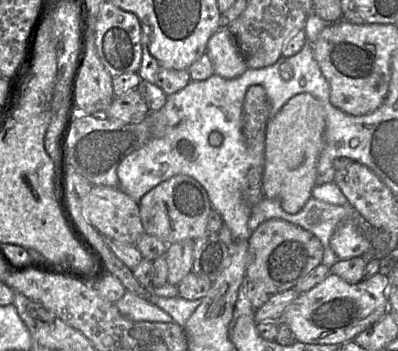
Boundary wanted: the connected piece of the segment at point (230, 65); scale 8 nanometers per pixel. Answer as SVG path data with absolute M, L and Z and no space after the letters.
M221 26L210 37L206 54L212 62L214 73L223 78L237 78L248 69L227 26Z

